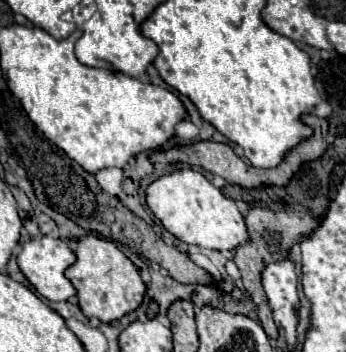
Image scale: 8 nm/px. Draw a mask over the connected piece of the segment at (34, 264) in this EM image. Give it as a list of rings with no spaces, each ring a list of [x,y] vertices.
[[[36,237],[30,239],[22,245],[22,251],[18,255],[18,267],[24,273],[24,277],[30,281],[30,285],[48,301],[66,301],[72,295],[76,295],[76,289],[72,283],[64,277],[64,269],[76,261],[72,249],[62,241],[62,239],[52,239],[52,237]]]

